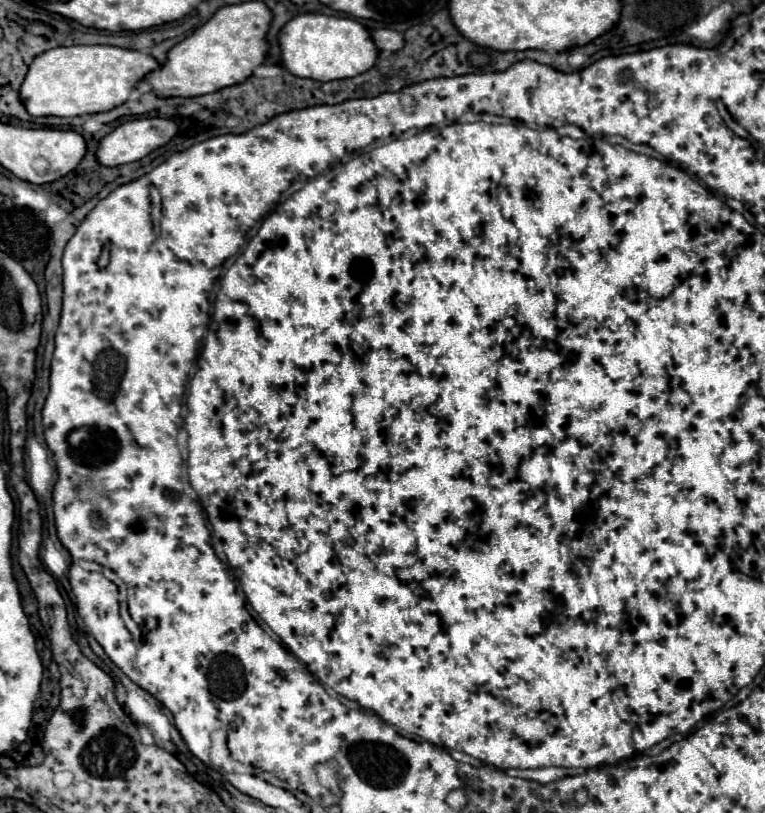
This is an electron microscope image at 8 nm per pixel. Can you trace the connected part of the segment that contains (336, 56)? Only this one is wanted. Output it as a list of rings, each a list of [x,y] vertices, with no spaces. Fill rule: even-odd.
[[[323,13],[297,15],[279,31],[281,61],[295,77],[311,77],[317,81],[333,81],[355,77],[375,65],[377,47],[367,29],[349,17],[335,17]]]

